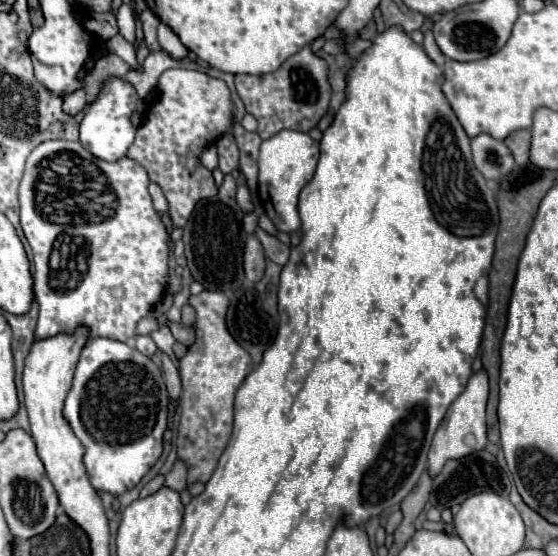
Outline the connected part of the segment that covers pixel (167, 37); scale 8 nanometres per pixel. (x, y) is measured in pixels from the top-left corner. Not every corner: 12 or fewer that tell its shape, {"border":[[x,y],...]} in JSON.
{"border":[[159,24],[161,48],[173,58],[187,56],[187,48],[167,24]]}

